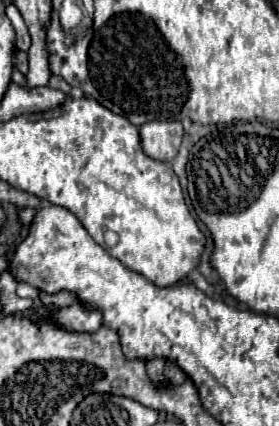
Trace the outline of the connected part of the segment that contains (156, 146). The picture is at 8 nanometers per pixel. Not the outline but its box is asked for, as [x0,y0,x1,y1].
[139,122,183,162]

